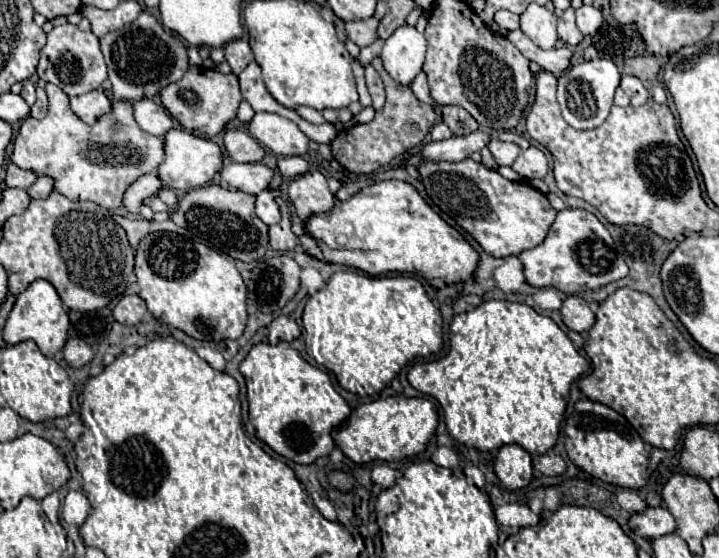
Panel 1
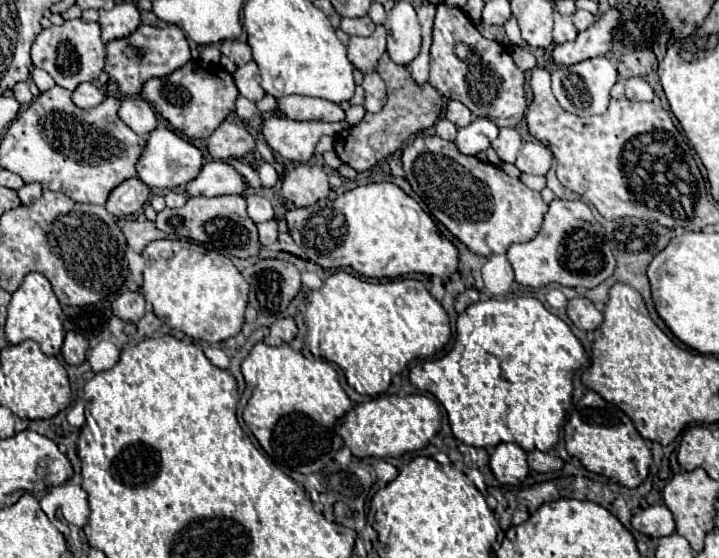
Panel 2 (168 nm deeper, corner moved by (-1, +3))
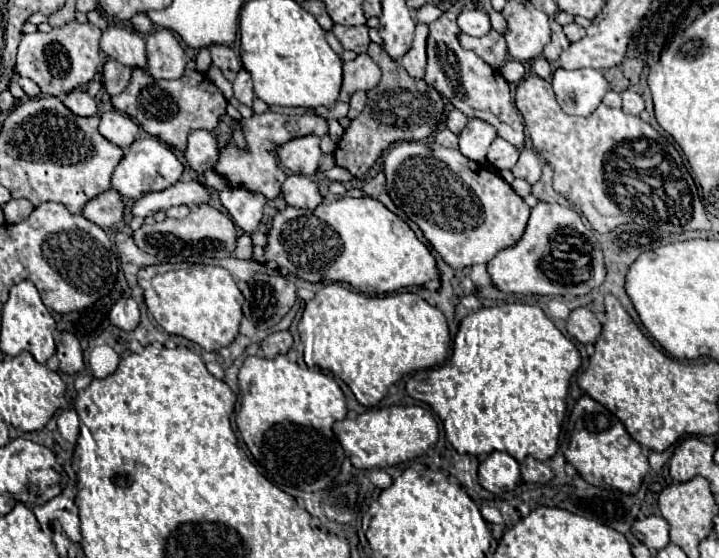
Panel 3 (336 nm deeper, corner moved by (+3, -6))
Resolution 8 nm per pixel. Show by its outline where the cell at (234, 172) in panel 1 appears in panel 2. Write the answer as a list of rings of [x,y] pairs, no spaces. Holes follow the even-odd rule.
[[[209,160],[203,164],[199,176],[187,184],[191,196],[223,196],[223,194],[245,194],[245,178],[225,160]]]

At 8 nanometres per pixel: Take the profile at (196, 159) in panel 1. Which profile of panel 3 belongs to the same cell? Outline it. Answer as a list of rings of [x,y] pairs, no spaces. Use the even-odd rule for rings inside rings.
[[[143,137],[143,139],[135,139],[131,143],[131,147],[123,155],[121,163],[115,167],[113,179],[111,179],[111,189],[115,189],[123,199],[139,199],[145,193],[163,191],[163,189],[171,187],[173,183],[179,181],[181,173],[183,173],[181,161],[173,155],[173,151],[165,143],[161,143],[155,137]]]

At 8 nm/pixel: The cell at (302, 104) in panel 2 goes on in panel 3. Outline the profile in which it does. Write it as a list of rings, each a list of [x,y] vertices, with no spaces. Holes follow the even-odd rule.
[[[261,113],[241,121],[241,129],[245,135],[247,147],[241,149],[235,143],[229,143],[219,149],[219,161],[215,163],[215,171],[227,179],[231,187],[243,187],[253,193],[261,193],[267,199],[277,199],[281,195],[281,183],[285,181],[285,173],[281,173],[279,157],[275,157],[275,147],[287,143],[291,137],[305,135],[327,135],[327,121],[317,115],[281,115],[281,113]]]

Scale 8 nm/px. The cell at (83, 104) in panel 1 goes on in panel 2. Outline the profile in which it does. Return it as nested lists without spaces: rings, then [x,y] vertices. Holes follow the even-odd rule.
[[[83,82],[73,92],[73,104],[79,108],[93,108],[105,100],[105,90],[95,86],[93,82]]]

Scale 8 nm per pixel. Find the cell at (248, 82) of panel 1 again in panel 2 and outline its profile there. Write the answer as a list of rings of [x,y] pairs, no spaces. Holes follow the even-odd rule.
[[[247,62],[245,66],[237,68],[233,78],[235,78],[235,86],[239,88],[241,96],[245,96],[253,102],[259,102],[265,96],[263,88],[259,84],[259,68],[255,62]]]

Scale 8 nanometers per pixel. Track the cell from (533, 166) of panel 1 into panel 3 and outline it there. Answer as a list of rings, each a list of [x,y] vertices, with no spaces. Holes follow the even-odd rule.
[[[523,149],[519,155],[519,161],[515,163],[515,167],[511,171],[515,177],[521,177],[521,179],[529,181],[531,185],[537,183],[541,177],[541,163],[537,159],[537,153],[533,149]]]

